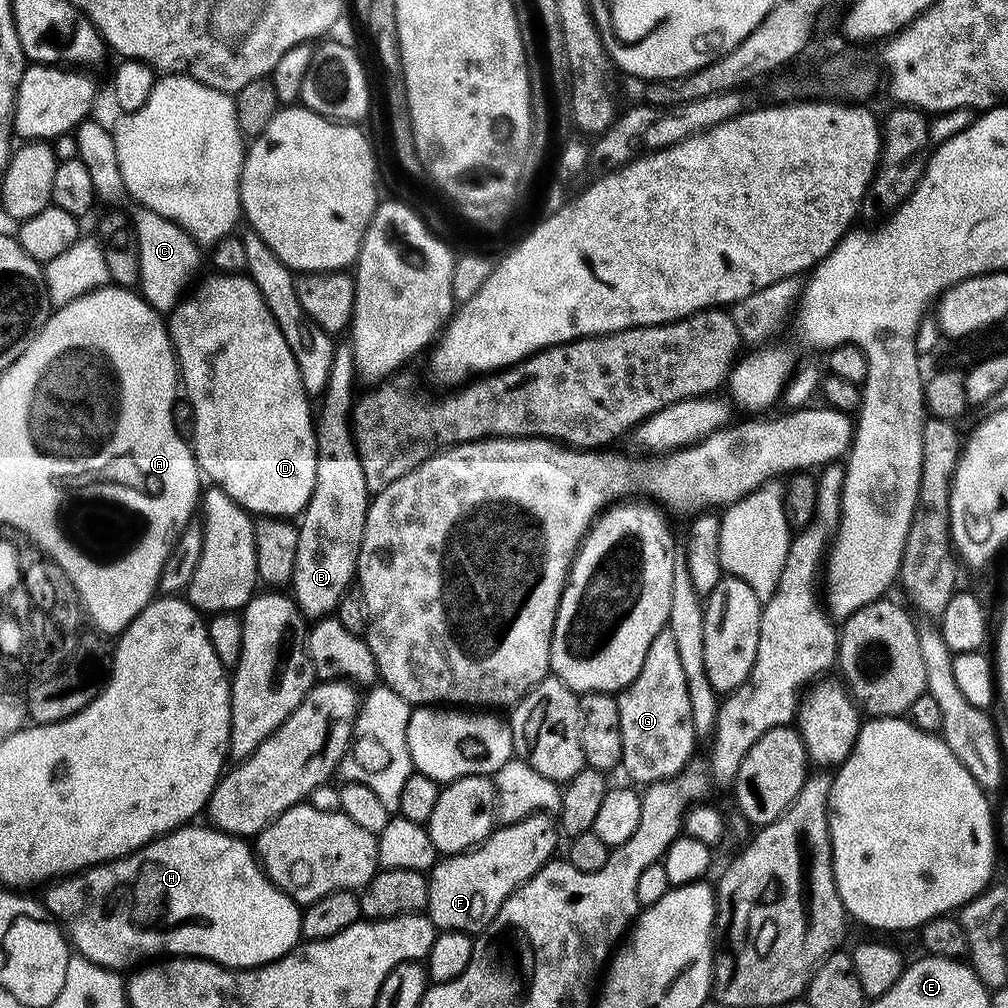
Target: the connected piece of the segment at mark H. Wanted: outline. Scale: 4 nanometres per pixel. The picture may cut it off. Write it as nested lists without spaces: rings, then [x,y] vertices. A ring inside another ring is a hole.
[[[192,822],[185,827],[175,828],[173,832],[168,832],[165,836],[157,836],[146,846],[142,846],[136,852],[131,852],[129,856],[119,856],[118,859],[109,860],[106,864],[98,864],[94,868],[84,869],[79,874],[57,879],[43,889],[43,892],[45,891],[44,896],[42,895],[44,907],[66,929],[70,943],[79,955],[85,956],[98,966],[113,970],[125,970],[124,968],[132,970],[153,958],[178,956],[195,956],[197,960],[212,960],[215,964],[222,965],[223,968],[261,968],[263,964],[282,958],[291,948],[301,943],[301,905],[291,900],[280,888],[272,885],[264,869],[260,867],[253,845],[247,839],[221,832],[216,827],[199,828],[198,825],[199,823]]]

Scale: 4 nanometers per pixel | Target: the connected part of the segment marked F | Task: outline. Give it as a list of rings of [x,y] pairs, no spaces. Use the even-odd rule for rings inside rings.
[[[547,811],[533,812],[523,820],[493,828],[481,844],[467,852],[437,859],[428,876],[426,915],[445,932],[483,932],[502,910],[502,902],[557,855],[556,836],[557,821]]]

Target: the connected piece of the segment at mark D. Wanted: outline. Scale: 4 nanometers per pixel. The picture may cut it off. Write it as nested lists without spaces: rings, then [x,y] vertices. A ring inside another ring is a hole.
[[[212,274],[212,277],[197,290],[193,296],[185,295],[172,309],[166,320],[168,337],[172,340],[172,351],[176,354],[178,376],[182,381],[182,392],[188,395],[188,404],[192,407],[192,436],[190,444],[194,449],[196,463],[205,477],[212,479],[215,487],[221,488],[236,504],[243,506],[250,514],[263,518],[278,516],[281,518],[296,518],[303,513],[310,502],[310,494],[316,481],[316,429],[314,427],[314,412],[308,409],[309,393],[304,391],[304,383],[298,370],[298,362],[258,286],[247,274]]]

